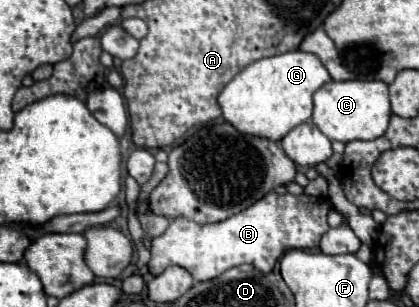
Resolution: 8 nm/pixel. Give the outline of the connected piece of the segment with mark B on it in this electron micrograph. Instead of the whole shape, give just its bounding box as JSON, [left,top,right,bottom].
[150,193,332,281]

